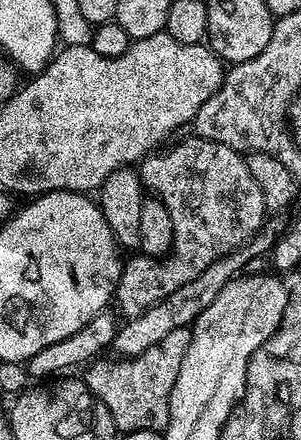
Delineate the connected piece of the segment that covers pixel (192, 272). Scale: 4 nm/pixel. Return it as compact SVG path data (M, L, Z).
M190 135L187 141L165 149L149 154L141 162L140 172L143 186L160 198L168 209L169 218L172 219L174 248L171 249L169 257L159 259L134 255L138 257L132 258L131 261L129 258L123 264L118 289L114 292L114 301L116 306L118 305L117 312L122 312L121 316L126 319L144 315L149 309L156 307L156 303L168 299L172 291L180 291L180 287L192 283L198 275L208 271L212 263L216 263L218 259L234 249L239 249L255 237L268 220L264 195L260 195L260 186L257 185L256 179L252 179L245 156L238 150L197 135Z

